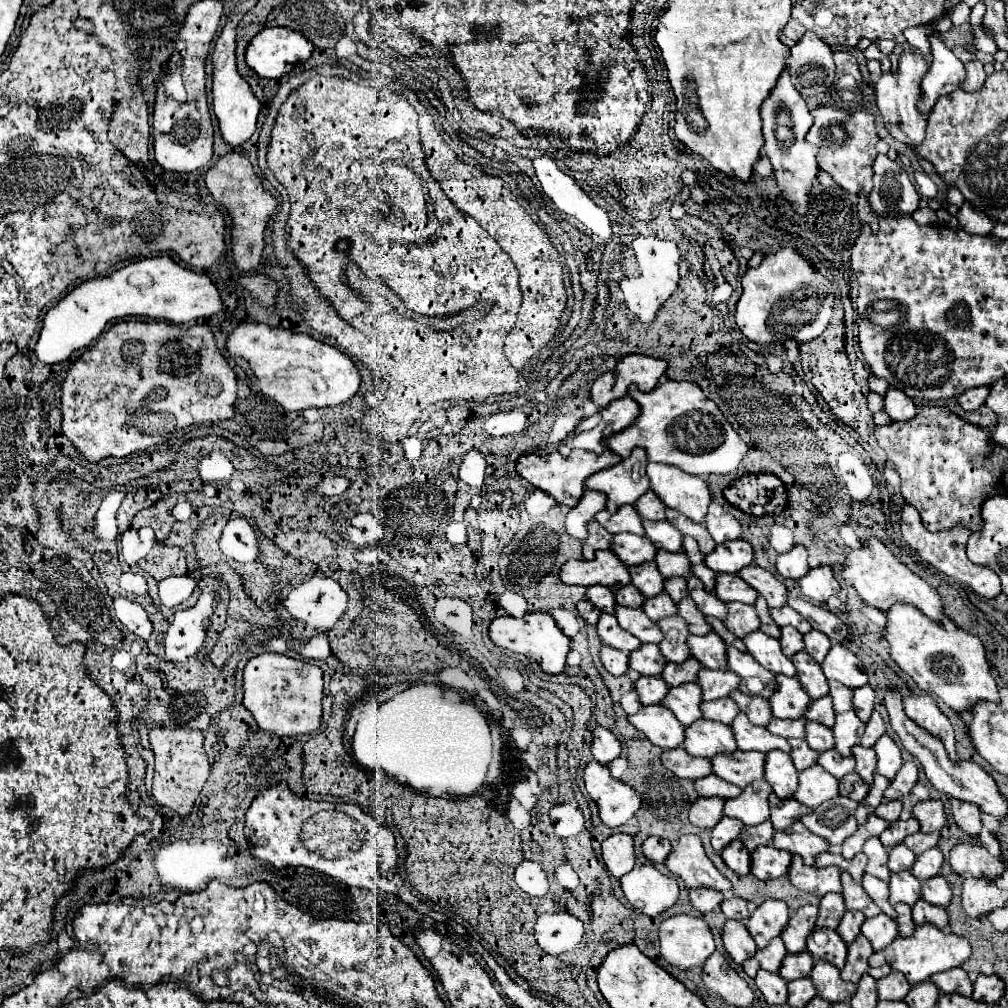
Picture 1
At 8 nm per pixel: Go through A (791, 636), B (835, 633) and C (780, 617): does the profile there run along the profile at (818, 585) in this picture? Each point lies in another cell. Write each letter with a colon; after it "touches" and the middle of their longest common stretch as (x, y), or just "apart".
A: apart
B: touches (813, 602)
C: apart

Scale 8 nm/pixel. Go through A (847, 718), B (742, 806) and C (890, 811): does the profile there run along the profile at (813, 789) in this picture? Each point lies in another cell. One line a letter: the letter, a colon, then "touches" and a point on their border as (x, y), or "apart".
A: apart
B: apart
C: apart

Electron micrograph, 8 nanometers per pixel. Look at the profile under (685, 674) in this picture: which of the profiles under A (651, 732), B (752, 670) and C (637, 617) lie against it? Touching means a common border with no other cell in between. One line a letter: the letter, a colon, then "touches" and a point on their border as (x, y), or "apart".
A: apart
B: apart
C: apart

